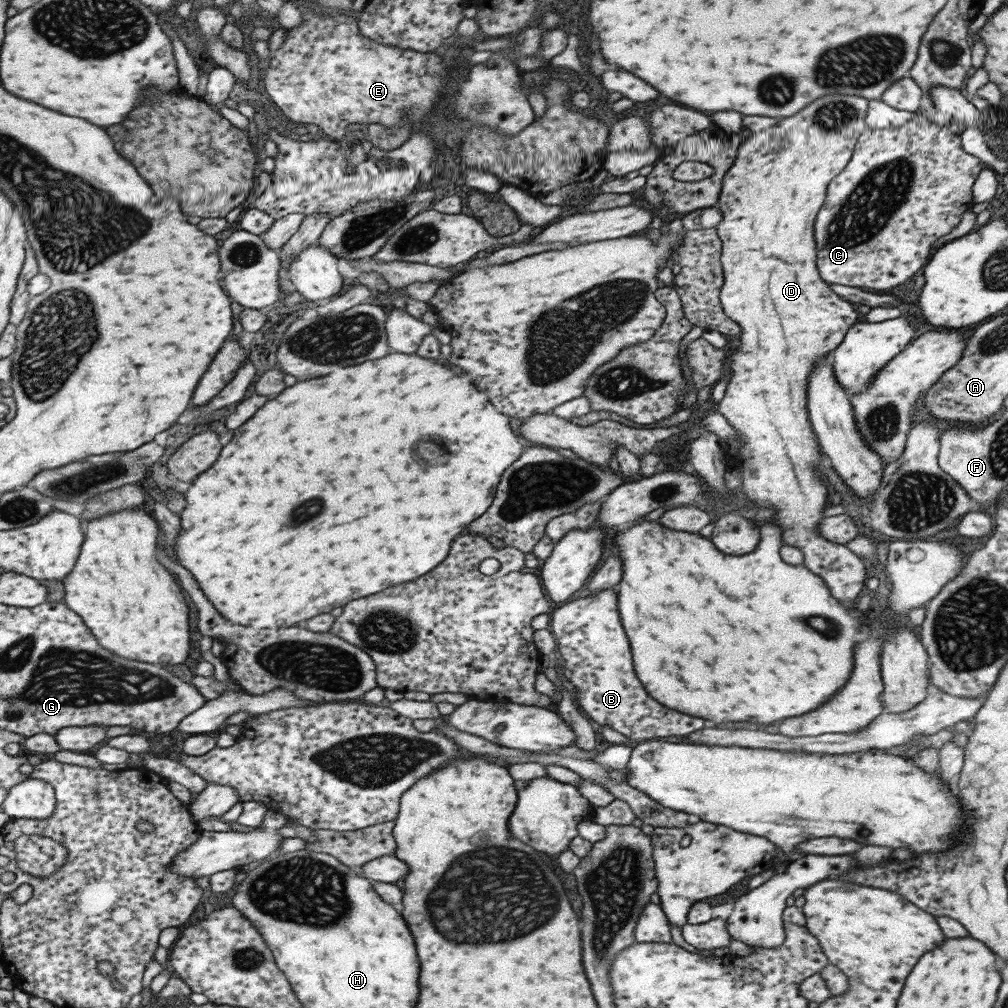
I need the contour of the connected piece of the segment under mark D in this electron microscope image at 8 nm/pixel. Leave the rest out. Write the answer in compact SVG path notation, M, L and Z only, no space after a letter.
M821 96L819 100L813 100L811 104L807 104L803 110L799 110L793 116L780 119L773 126L762 131L752 133L745 140L737 142L736 157L733 164L725 171L721 181L721 190L717 201L717 209L722 214L721 220L716 224L715 230L721 241L720 263L722 266L723 284L720 288L720 305L725 316L728 316L733 322L740 326L739 346L735 349L728 349L725 360L724 370L731 369L729 381L723 393L722 399L715 404L715 409L722 414L726 421L736 430L735 455L729 455L730 448L725 443L720 444L722 450L722 458L724 464L729 468L733 468L741 472L741 485L737 487L737 494L741 500L751 504L756 509L769 509L775 511L775 517L769 522L771 525L777 525L782 531L780 532L783 545L798 548L803 553L802 566L807 568L815 576L826 584L830 595L841 602L851 602L857 596L864 592L864 584L866 579L865 565L861 559L853 552L849 551L843 544L835 544L821 538L816 532L816 526L822 519L821 513L825 510L827 490L821 482L821 474L819 474L819 462L821 460L821 450L817 446L817 438L812 431L806 409L806 388L808 374L812 366L819 361L829 358L829 353L836 348L841 342L845 331L855 324L861 316L854 309L855 305L840 296L837 296L829 287L828 283L821 280L815 264L815 243L813 238L813 223L818 210L822 207L825 198L825 190L827 184L836 175L844 169L847 161L852 155L858 136L866 129L864 116L868 100L859 96Z

